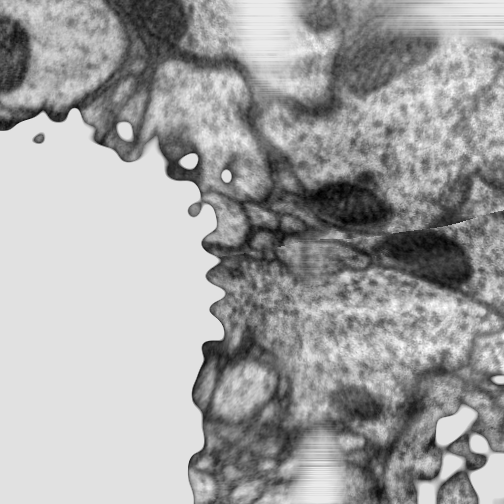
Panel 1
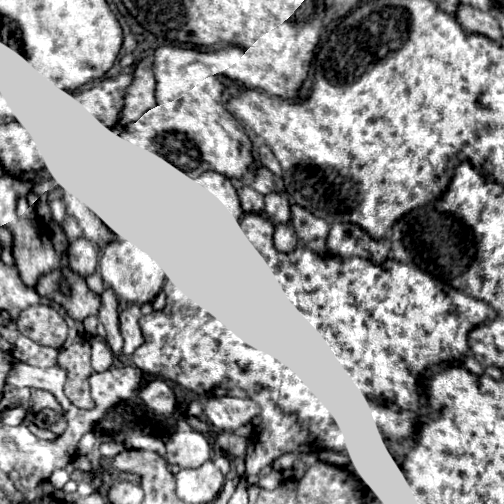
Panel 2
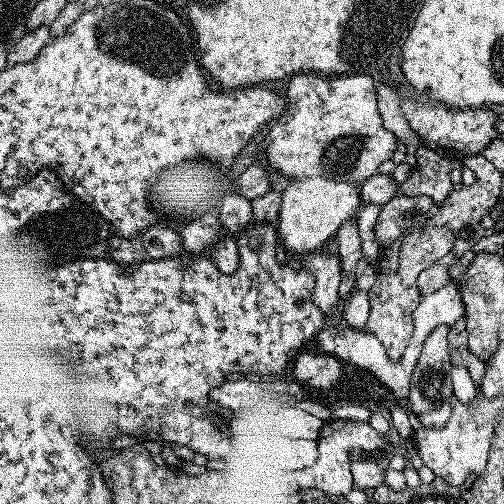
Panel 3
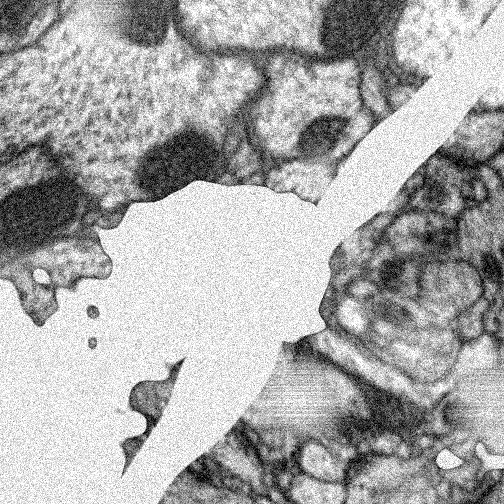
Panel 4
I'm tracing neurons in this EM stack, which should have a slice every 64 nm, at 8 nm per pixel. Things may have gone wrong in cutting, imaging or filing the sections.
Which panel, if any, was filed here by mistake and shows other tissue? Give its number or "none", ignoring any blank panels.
none

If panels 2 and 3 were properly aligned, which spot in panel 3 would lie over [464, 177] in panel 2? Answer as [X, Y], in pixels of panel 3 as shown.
[42, 184]

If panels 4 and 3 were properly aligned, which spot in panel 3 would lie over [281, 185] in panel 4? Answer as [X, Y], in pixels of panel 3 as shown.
[301, 204]

